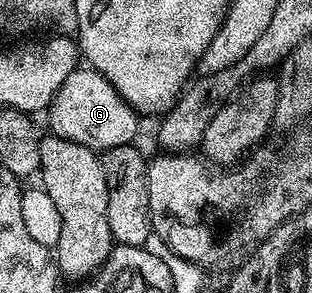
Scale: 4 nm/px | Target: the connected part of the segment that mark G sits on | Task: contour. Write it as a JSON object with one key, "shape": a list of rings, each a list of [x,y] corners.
{"shape":[[[87,65],[76,67],[73,73],[69,73],[69,77],[65,77],[65,85],[61,85],[61,89],[57,89],[49,108],[49,114],[51,114],[50,130],[54,134],[65,137],[77,145],[85,145],[90,151],[96,153],[108,151],[117,145],[134,144],[136,142],[135,138],[139,135],[140,116],[135,108],[130,107],[121,98],[117,89],[113,89],[113,85],[109,85],[105,76],[92,71],[90,66]]]}

